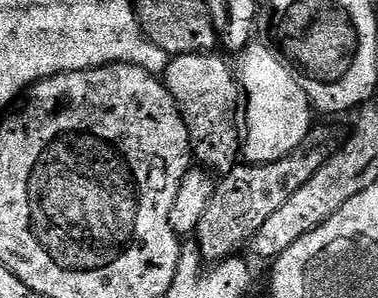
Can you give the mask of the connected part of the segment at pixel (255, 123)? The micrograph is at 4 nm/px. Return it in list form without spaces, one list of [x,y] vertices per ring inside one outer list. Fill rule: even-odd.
[[[253,41],[239,56],[241,59],[238,83],[248,108],[248,125],[242,155],[245,160],[261,164],[278,161],[298,149],[300,142],[314,126],[314,108],[306,93],[302,93],[298,81],[294,81],[284,60],[269,44],[268,47],[264,43]]]

